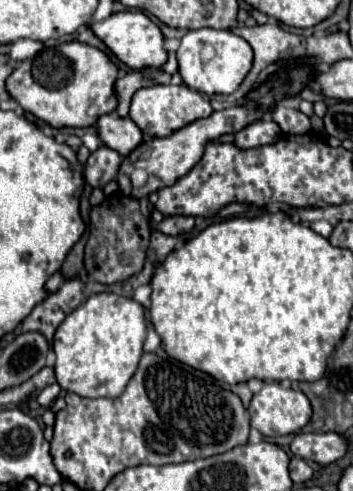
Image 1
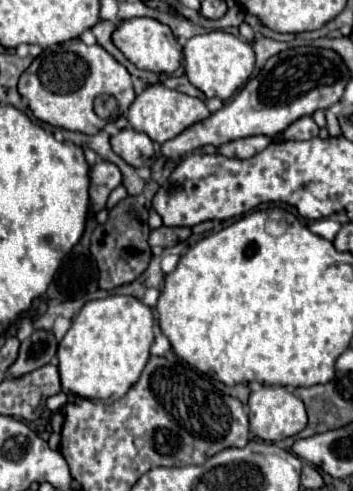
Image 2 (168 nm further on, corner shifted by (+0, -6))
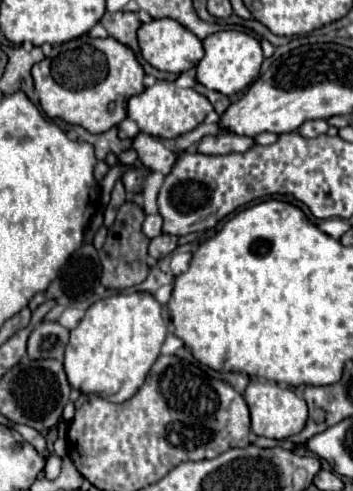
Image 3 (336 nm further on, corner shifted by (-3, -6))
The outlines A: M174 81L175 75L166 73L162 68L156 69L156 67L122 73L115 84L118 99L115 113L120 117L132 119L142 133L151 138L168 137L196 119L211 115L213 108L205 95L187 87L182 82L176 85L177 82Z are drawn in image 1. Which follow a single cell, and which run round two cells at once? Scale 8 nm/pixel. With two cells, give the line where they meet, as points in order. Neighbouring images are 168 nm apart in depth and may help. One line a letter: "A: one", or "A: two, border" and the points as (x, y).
A: two, border (174, 82), (142, 87), (131, 98), (128, 110), (129, 116)

